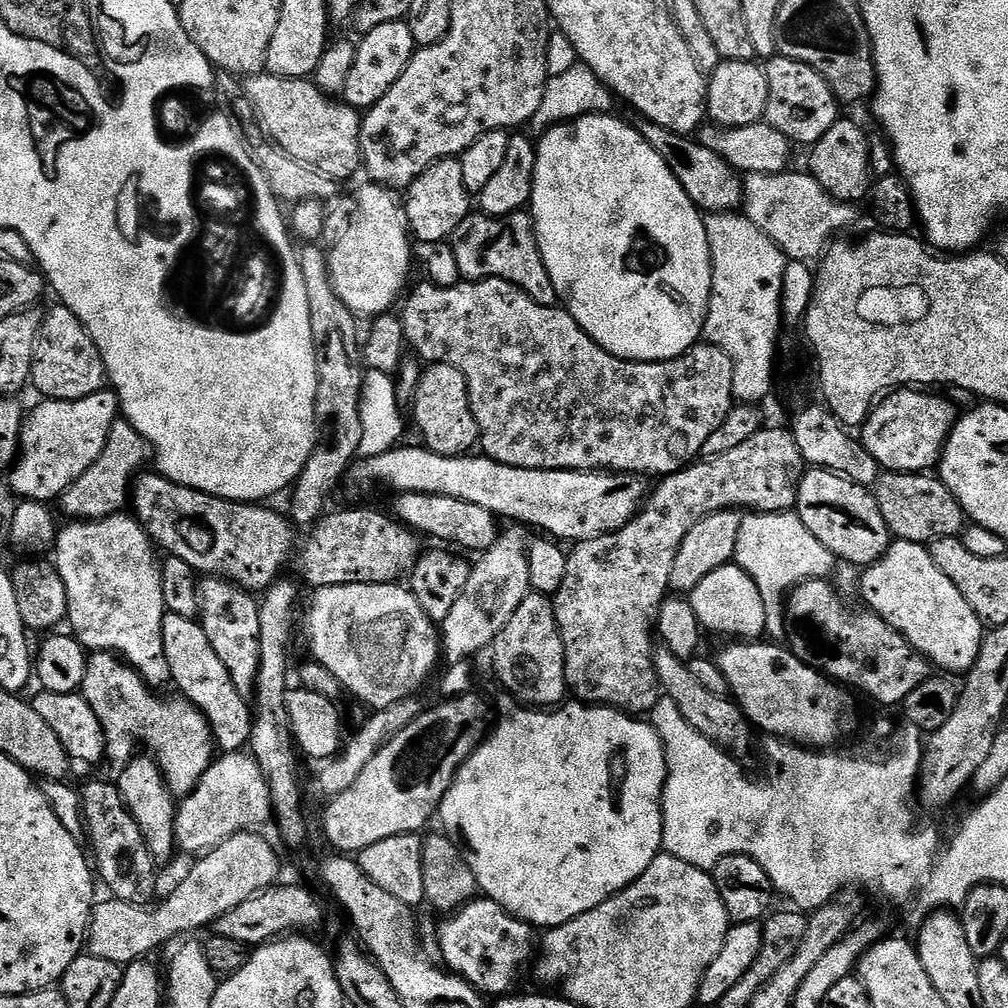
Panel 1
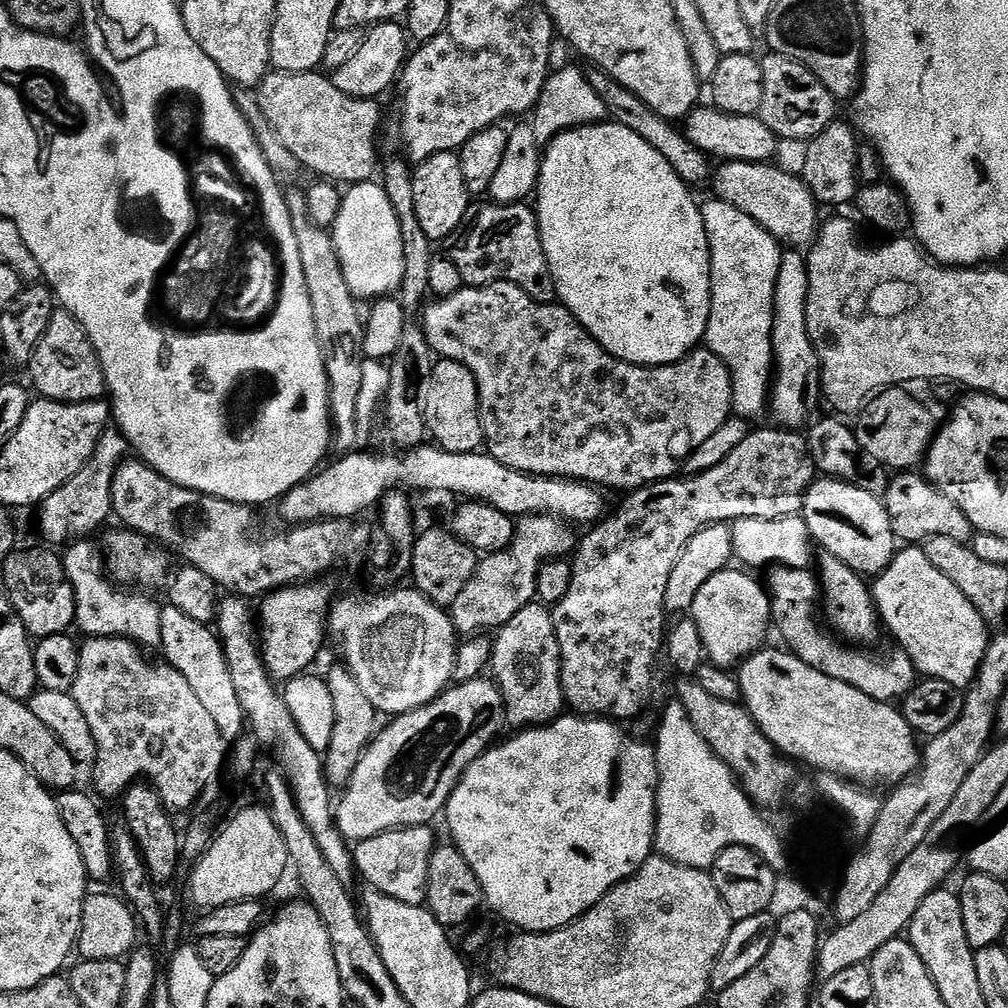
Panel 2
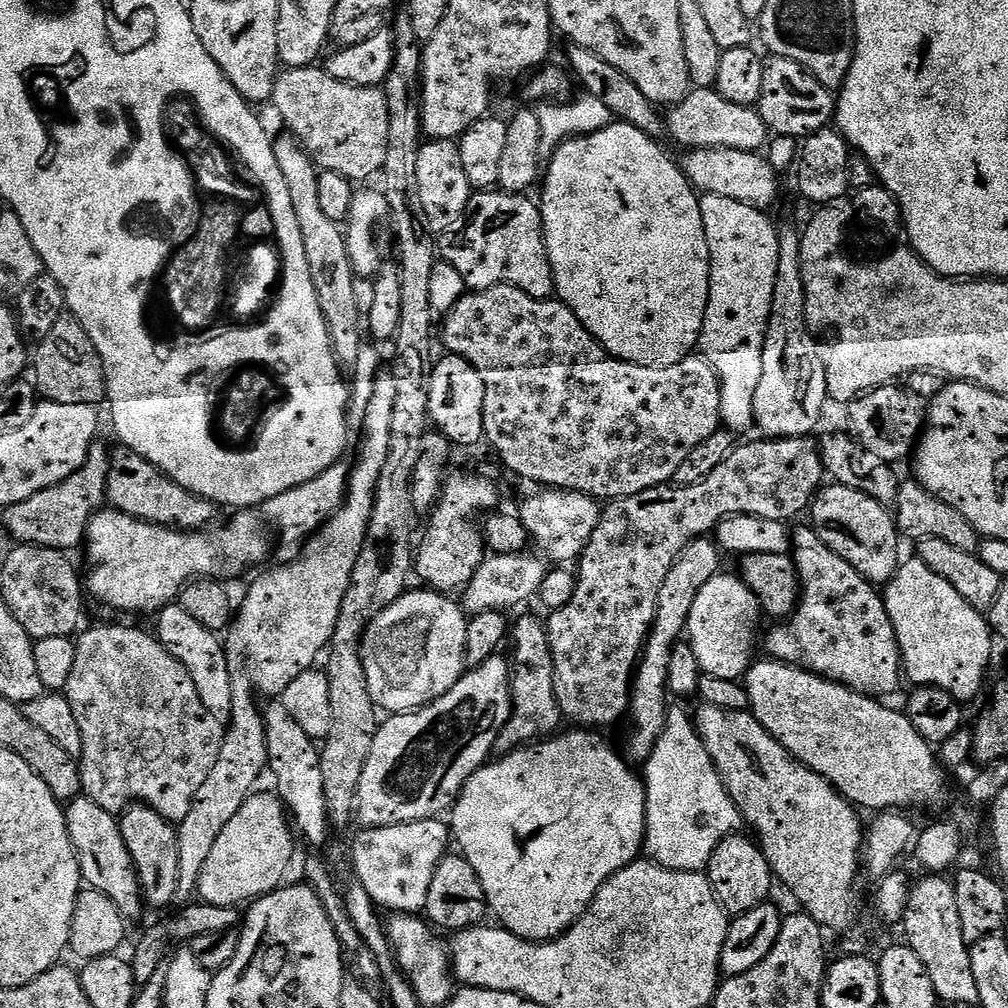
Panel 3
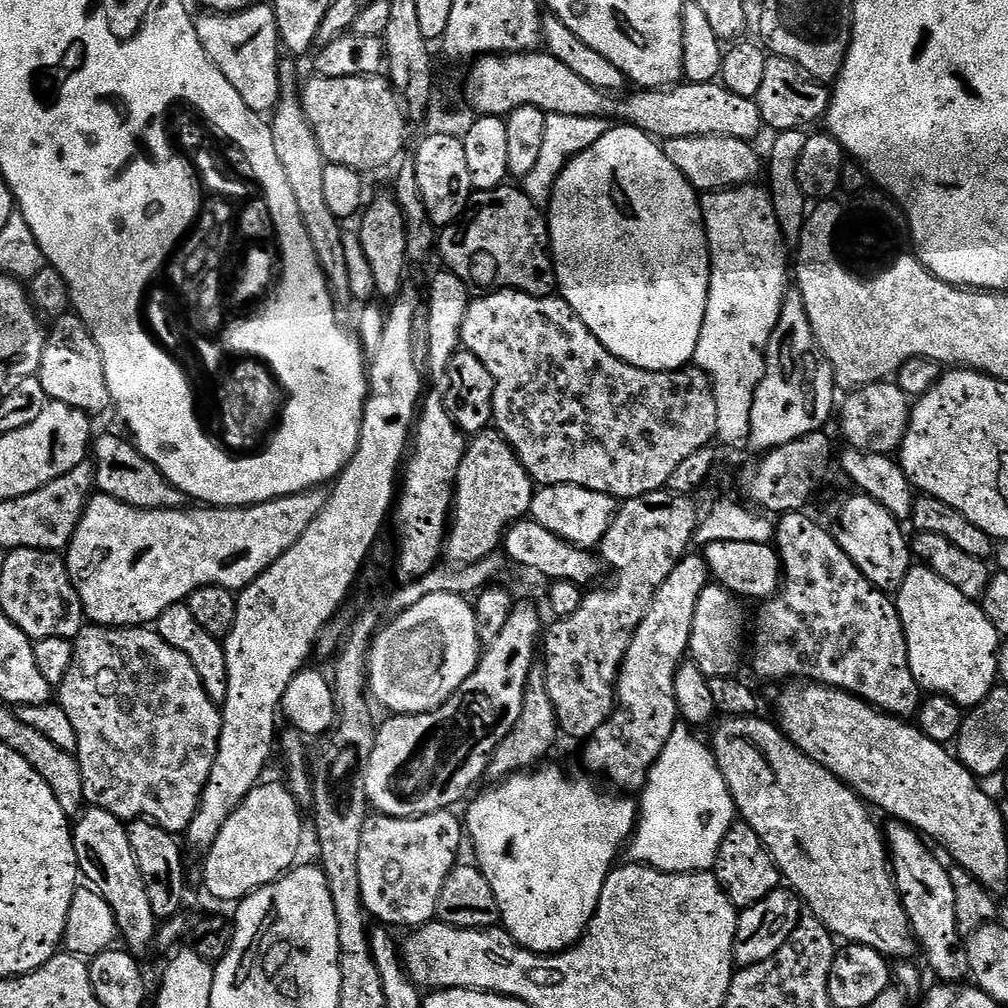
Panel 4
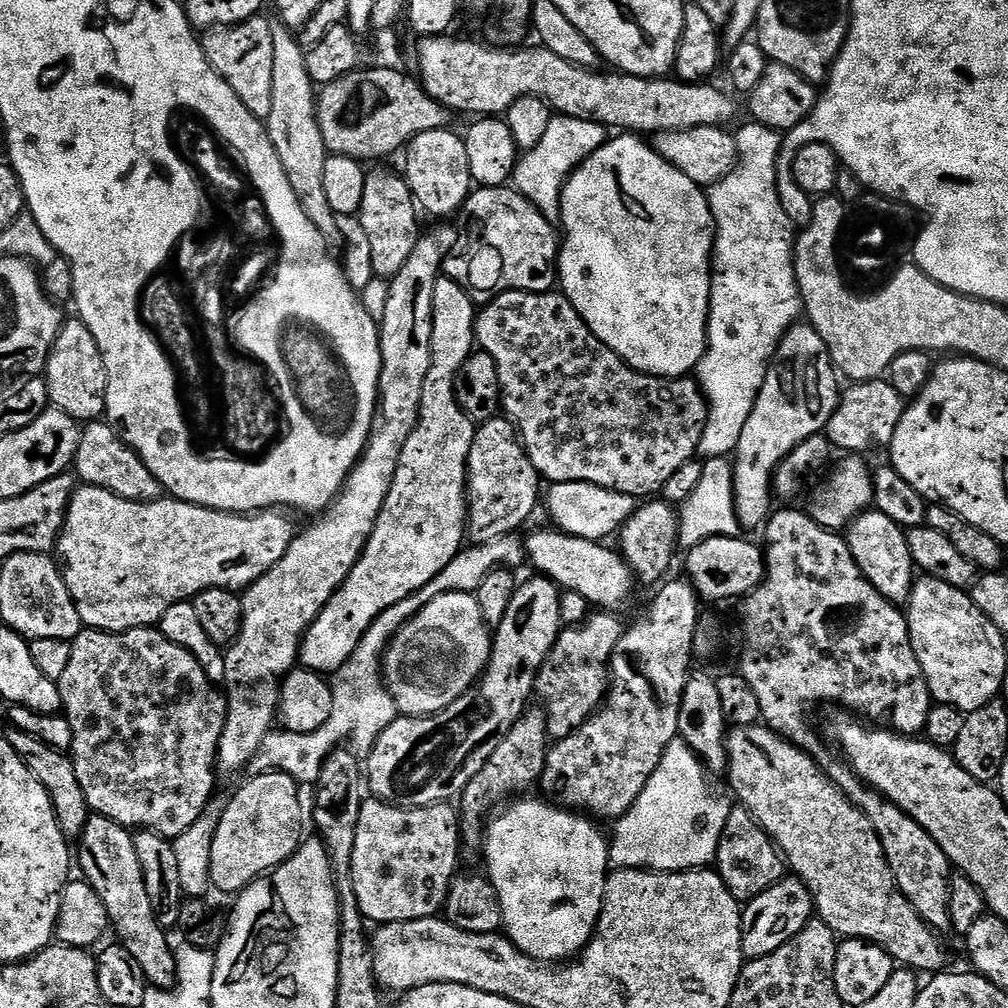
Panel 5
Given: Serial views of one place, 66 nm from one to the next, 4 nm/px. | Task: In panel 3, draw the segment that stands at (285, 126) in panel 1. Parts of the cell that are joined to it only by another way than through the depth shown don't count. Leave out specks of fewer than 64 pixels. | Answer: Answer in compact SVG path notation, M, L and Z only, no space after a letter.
M313 66L310 68L284 68L279 73L274 82L274 90L272 91L272 99L270 101L271 107L276 107L278 115L284 119L284 124L289 133L295 136L296 141L304 147L308 157L316 164L317 169L333 172L334 174L342 174L342 178L353 182L359 180L368 180L372 175L379 173L383 169L386 162L386 148L388 146L388 139L390 138L390 110L386 102L386 94L383 87L367 88L366 86L354 86L350 82L338 82L338 78L330 78L330 74L320 66Z

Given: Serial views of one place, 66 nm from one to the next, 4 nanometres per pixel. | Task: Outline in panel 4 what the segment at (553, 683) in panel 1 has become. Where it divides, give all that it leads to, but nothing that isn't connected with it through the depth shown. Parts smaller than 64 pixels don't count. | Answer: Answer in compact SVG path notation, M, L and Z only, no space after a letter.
M533 667L522 698L522 714L518 714L514 730L510 730L510 734L506 734L506 738L502 738L502 742L493 750L492 761L489 762L486 773L487 779L499 782L515 776L518 772L535 769L543 761L540 759L555 746L556 736L560 735L560 723L556 720L554 702L550 702L550 694L546 690L543 667Z

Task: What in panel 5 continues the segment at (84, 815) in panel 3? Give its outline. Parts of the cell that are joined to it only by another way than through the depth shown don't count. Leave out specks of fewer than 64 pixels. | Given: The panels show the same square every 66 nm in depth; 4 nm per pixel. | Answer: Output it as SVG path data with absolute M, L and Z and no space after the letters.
M89 815L88 825L78 838L78 868L81 868L83 879L102 898L111 931L116 931L115 939L130 950L130 955L142 966L149 985L153 988L172 988L176 985L176 953L173 945L168 945L169 933L158 922L154 906L150 906L150 894L146 894L146 882L142 882L142 865L138 863L138 850L134 850L133 833L105 816Z

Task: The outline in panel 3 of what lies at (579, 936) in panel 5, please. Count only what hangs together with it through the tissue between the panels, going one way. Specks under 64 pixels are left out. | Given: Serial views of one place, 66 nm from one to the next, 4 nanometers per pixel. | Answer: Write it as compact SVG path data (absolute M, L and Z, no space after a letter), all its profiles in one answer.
M572 730L576 732L561 731L551 738L545 738L537 743L529 744L527 748L518 748L515 752L501 755L500 760L493 759L484 767L477 770L466 782L466 786L460 791L460 797L450 809L450 832L454 837L454 844L458 847L459 855L465 856L474 866L478 878L482 882L482 890L488 899L488 907L491 915L497 916L499 927L523 940L538 940L547 942L561 936L567 928L572 927L581 914L589 908L598 894L598 890L618 870L622 870L627 864L633 864L641 855L644 848L644 831L646 830L646 794L641 773L631 768L623 755L619 756L606 741L603 735L592 730Z

